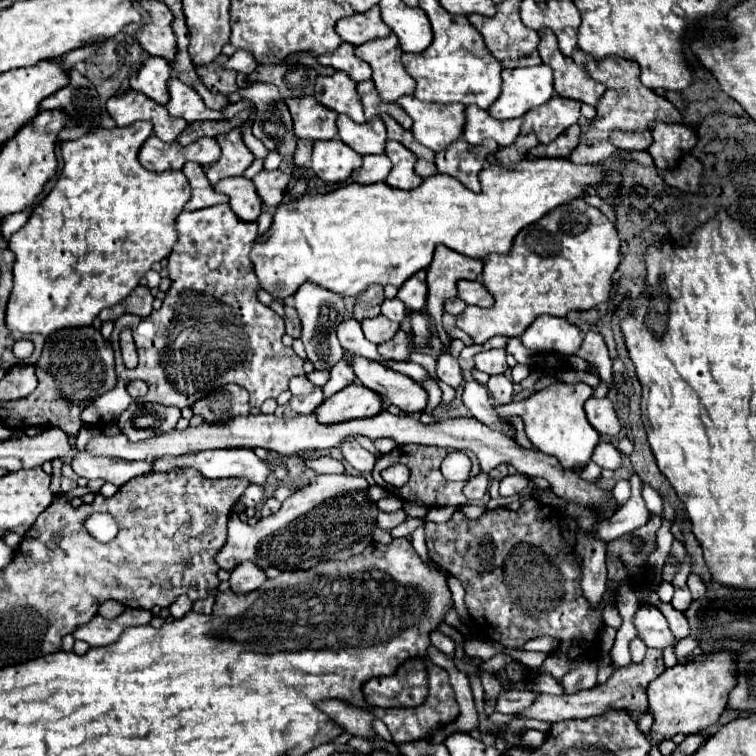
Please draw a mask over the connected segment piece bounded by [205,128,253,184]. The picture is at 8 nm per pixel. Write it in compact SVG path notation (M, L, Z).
M235 128L229 134L219 134L217 142L221 146L221 158L207 168L207 178L211 184L217 184L229 176L243 176L243 172L253 162L253 154L241 140L241 130Z

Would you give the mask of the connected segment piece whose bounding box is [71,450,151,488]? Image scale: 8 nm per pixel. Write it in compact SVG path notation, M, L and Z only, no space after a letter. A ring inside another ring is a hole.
M79 450L71 460L71 468L75 470L75 474L87 480L103 478L121 488L125 482L151 472L151 462L123 462L121 458L95 458L87 450Z

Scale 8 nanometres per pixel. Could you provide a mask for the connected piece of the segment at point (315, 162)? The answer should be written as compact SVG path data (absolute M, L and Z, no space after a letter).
M339 138L333 140L317 140L311 156L311 170L325 182L347 180L353 170L361 168L363 158L353 154L345 142Z

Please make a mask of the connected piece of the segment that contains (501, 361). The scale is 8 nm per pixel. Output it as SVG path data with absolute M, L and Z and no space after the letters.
M487 350L487 352L475 354L475 368L489 376L505 374L509 370L505 362L505 350Z

